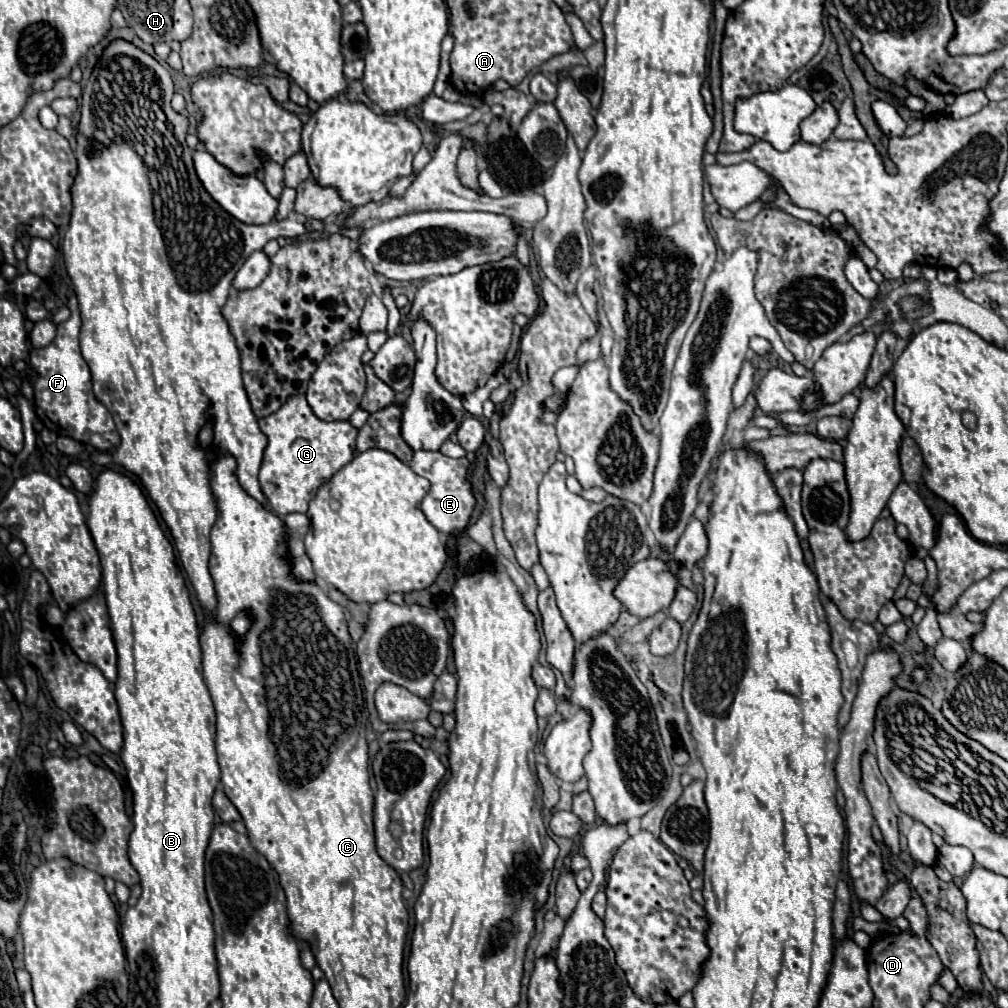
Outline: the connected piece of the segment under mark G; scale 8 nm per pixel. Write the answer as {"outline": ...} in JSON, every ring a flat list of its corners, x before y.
{"outline":[[304,394,288,398,280,410,260,418,258,422,260,430,268,438,258,482,270,510,278,516,286,516,290,512,306,512,318,488,354,458,358,430,350,424,350,420,320,420,312,412]]}

